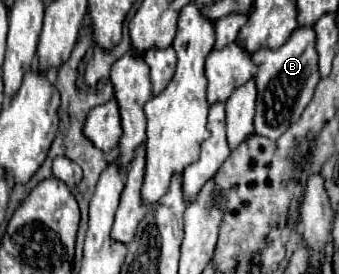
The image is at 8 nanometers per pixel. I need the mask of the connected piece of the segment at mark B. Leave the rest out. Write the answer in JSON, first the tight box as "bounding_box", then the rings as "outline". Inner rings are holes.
{"bounding_box":[253,25,319,139],"outline":[[[315,25],[299,27],[285,45],[277,49],[261,47],[253,53],[253,61],[259,65],[255,75],[257,79],[257,113],[255,113],[255,133],[279,139],[295,121],[299,121],[301,113],[313,99],[313,91],[319,83],[319,65],[317,65],[317,49],[315,49]]]}

